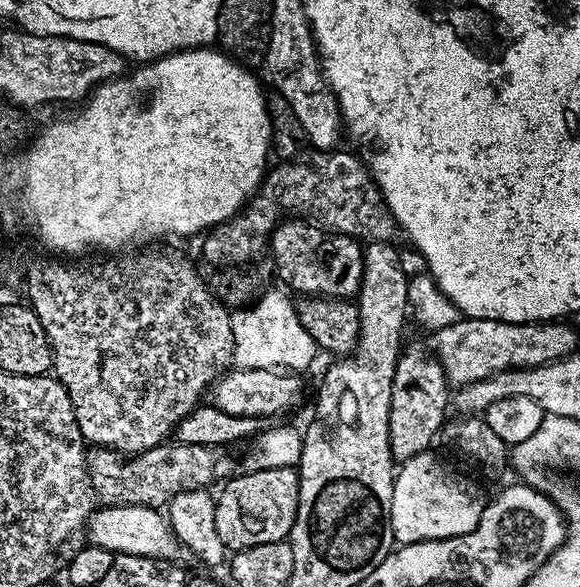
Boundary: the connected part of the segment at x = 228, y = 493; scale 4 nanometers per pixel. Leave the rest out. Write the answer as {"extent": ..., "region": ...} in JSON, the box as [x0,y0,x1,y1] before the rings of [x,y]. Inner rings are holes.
{"extent":[213,467,299,551],"region":[[[273,467],[272,469],[251,469],[223,485],[215,497],[213,523],[217,523],[217,536],[224,550],[234,551],[245,547],[257,547],[261,543],[277,543],[290,538],[291,528],[297,519],[299,506],[299,470],[295,467]]]}

